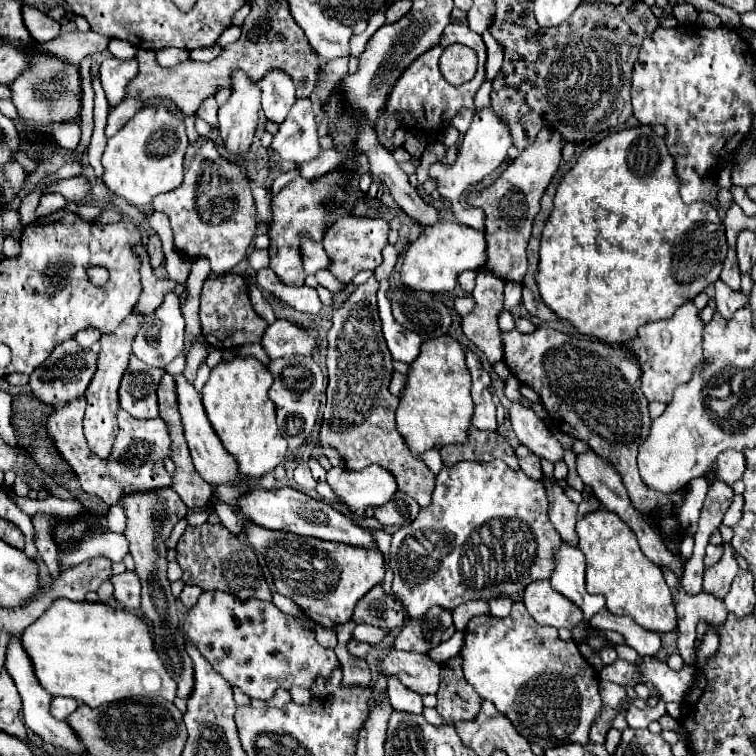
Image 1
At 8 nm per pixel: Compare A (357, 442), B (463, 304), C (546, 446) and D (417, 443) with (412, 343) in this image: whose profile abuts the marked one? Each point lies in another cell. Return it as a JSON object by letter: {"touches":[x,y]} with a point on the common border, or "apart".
{"A":{"touches":[380,323]},"B":"apart","C":"apart","D":{"touches":[418,352]}}

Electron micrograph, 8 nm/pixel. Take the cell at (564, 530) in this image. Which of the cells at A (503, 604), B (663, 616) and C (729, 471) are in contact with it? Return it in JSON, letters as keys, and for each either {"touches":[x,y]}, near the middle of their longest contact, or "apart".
{"A":"apart","B":{"touches":[576,532]},"C":"apart"}

